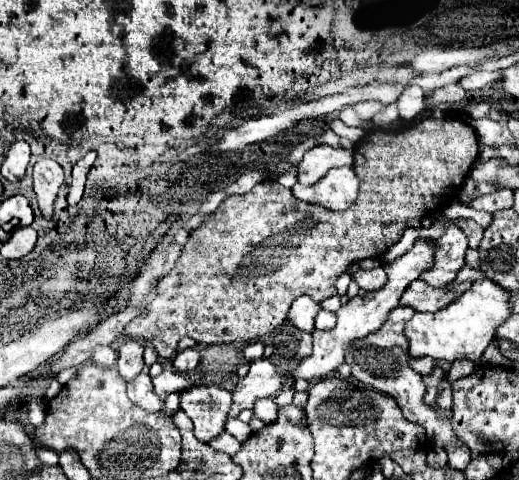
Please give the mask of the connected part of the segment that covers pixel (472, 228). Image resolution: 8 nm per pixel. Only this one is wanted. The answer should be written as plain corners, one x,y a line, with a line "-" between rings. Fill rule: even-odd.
460,217
460,219
454,219
454,225
464,231
464,235
466,235
468,241
470,241
470,247
472,247
472,249
478,249
478,243
480,243
480,239
482,239
484,229
482,229
478,223
474,223
472,219
462,219
462,217

